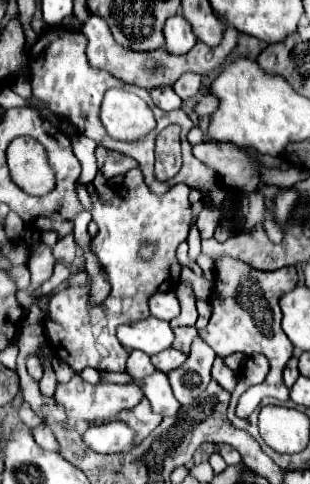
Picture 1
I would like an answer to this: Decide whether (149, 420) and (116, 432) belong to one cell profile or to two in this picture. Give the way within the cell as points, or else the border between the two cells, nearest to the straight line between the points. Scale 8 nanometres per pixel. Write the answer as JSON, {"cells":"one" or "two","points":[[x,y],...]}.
{"cells":"two","points":[[117,419],[121,421],[121,423],[127,425],[127,427],[130,427],[135,432],[133,445]]}

